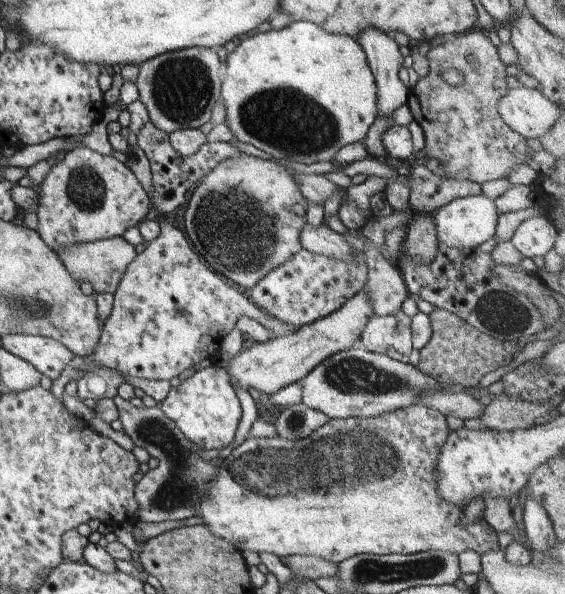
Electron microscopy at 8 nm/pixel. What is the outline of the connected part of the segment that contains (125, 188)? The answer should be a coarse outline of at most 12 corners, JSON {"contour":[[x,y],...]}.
{"contour":[[68,151],[36,189],[56,254],[153,214],[123,158]]}

